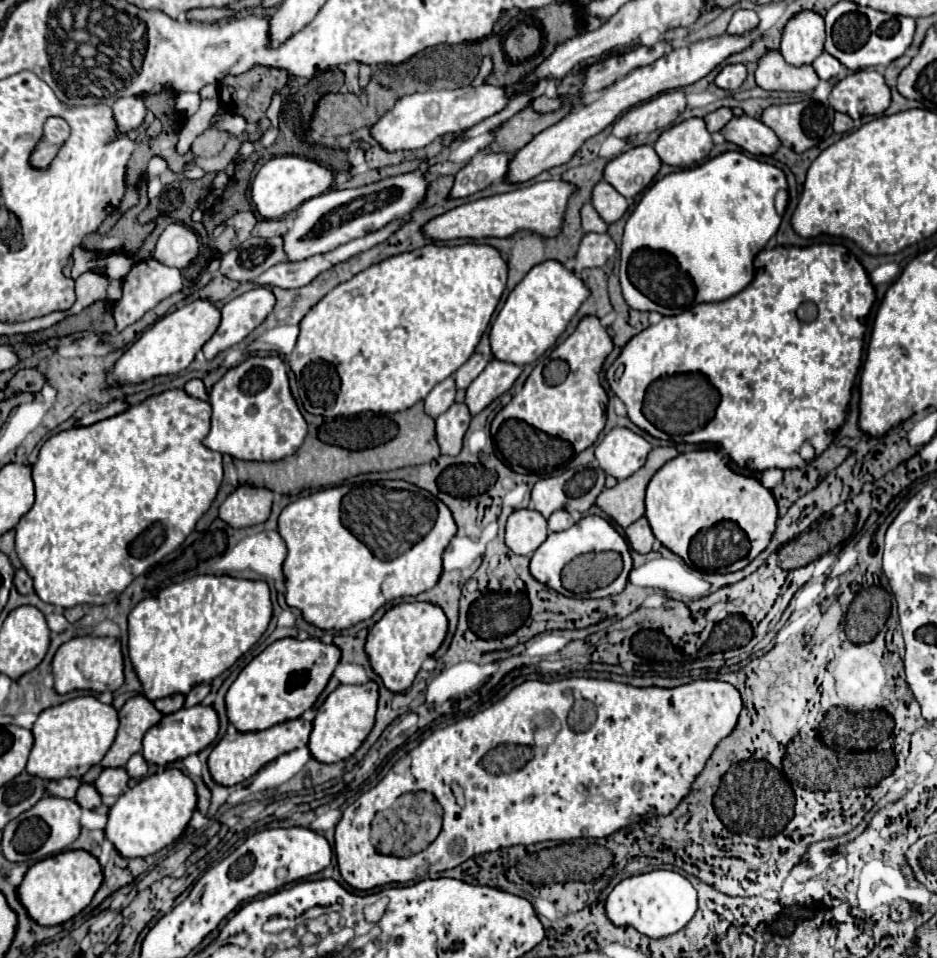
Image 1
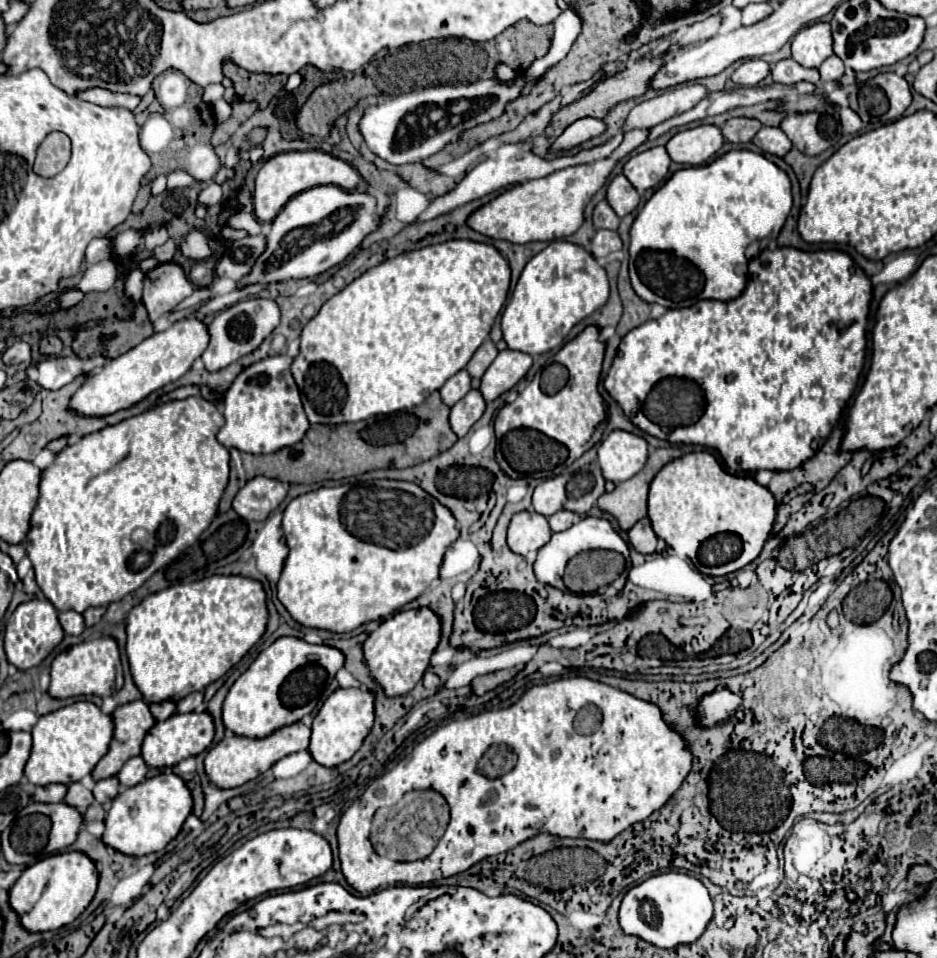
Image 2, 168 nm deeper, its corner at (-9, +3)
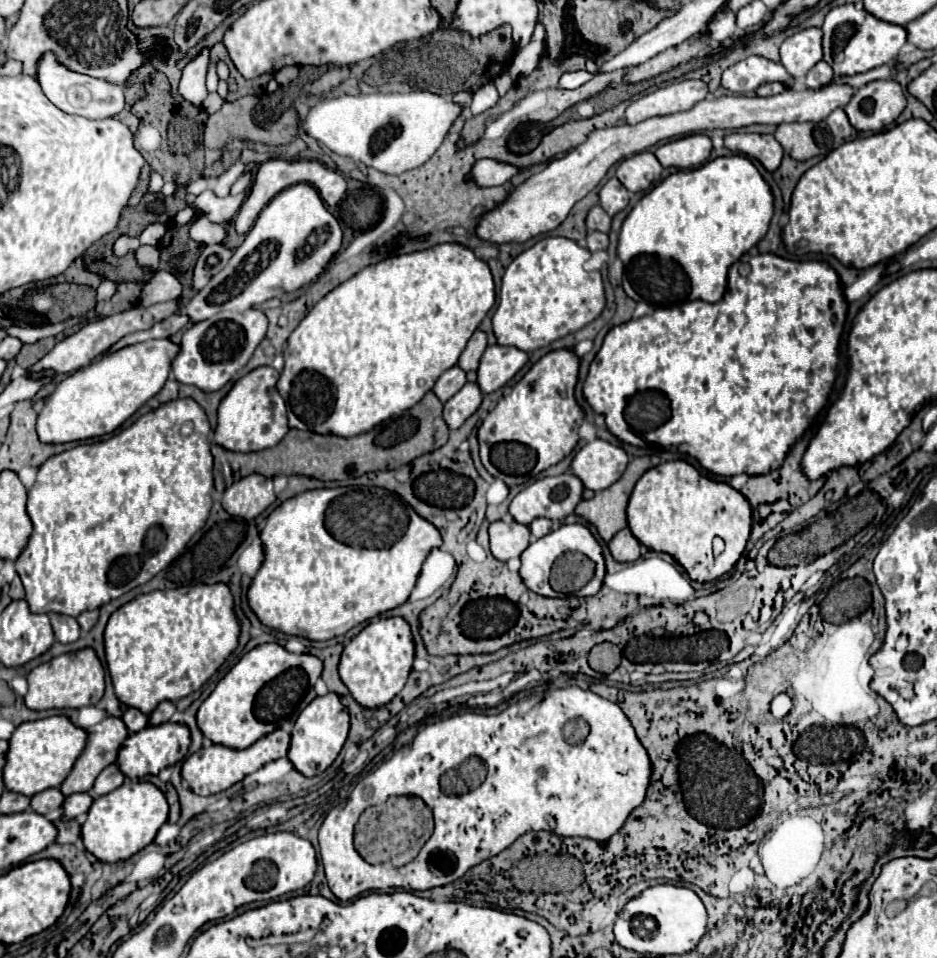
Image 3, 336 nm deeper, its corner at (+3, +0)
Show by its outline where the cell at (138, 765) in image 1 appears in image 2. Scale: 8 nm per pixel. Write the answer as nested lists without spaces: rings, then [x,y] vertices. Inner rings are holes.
[[[134,756],[120,768],[116,778],[118,778],[120,786],[136,786],[138,782],[144,780],[146,772],[148,772],[148,766],[144,764],[144,760],[140,756]]]

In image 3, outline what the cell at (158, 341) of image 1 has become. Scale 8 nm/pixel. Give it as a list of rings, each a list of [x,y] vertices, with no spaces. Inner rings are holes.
[[[150,339],[104,355],[74,371],[56,387],[40,411],[38,437],[42,443],[68,443],[112,433],[164,387],[172,361],[180,351],[182,347],[170,339]]]

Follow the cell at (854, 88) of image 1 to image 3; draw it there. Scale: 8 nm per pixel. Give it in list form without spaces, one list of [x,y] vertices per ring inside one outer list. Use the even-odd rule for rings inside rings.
[[[880,79],[856,89],[844,111],[856,131],[882,131],[884,127],[894,123],[894,119],[904,111],[904,107],[906,97],[902,93],[902,87],[894,79]]]

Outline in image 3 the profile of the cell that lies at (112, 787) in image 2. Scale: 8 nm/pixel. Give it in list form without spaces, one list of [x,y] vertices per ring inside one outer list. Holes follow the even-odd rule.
[[[74,793],[70,797],[66,797],[64,803],[64,817],[66,819],[84,819],[88,815],[88,809],[92,805],[92,795],[90,793]]]

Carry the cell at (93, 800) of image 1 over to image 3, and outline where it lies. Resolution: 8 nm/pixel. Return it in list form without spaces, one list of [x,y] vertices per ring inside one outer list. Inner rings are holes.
[[[46,789],[38,795],[32,797],[32,811],[38,811],[40,815],[50,815],[50,813],[60,813],[64,805],[64,795],[60,789]]]

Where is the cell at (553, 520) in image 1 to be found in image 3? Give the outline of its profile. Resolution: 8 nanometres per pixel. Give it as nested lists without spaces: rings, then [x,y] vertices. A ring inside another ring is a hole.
[[[534,519],[534,523],[530,525],[530,533],[532,533],[532,537],[536,537],[536,539],[540,539],[540,537],[544,537],[544,535],[548,535],[550,531],[552,531],[552,521],[550,519]]]

